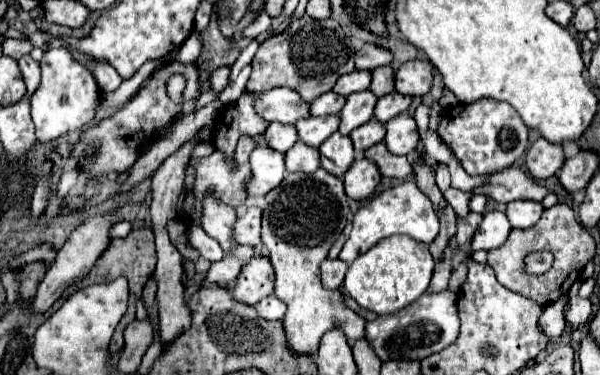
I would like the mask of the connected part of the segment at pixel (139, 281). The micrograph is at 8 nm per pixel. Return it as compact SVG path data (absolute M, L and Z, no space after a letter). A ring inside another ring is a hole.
M141 227L141 229L135 229L133 233L129 233L129 235L123 237L123 239L113 239L111 245L109 245L109 249L101 255L99 263L91 269L91 273L85 277L81 284L69 286L63 292L63 295L61 295L61 299L55 301L53 313L61 307L61 303L67 301L67 297L69 297L71 293L87 287L87 285L107 283L107 281L113 281L113 279L117 279L117 277L125 277L125 279L129 281L129 311L127 311L125 317L119 321L119 325L117 325L117 329L115 329L115 335L113 335L113 339L111 339L111 345L109 345L109 351L111 351L111 353L117 353L119 347L123 347L123 329L127 327L127 323L133 321L133 307L135 307L135 303L137 303L137 299L139 299L139 295L141 295L147 279L151 277L151 273L153 273L153 269L155 269L155 261L157 261L157 255L155 255L155 241L153 241L153 231L151 231L151 229ZM99 269L105 269L105 275L99 275Z

